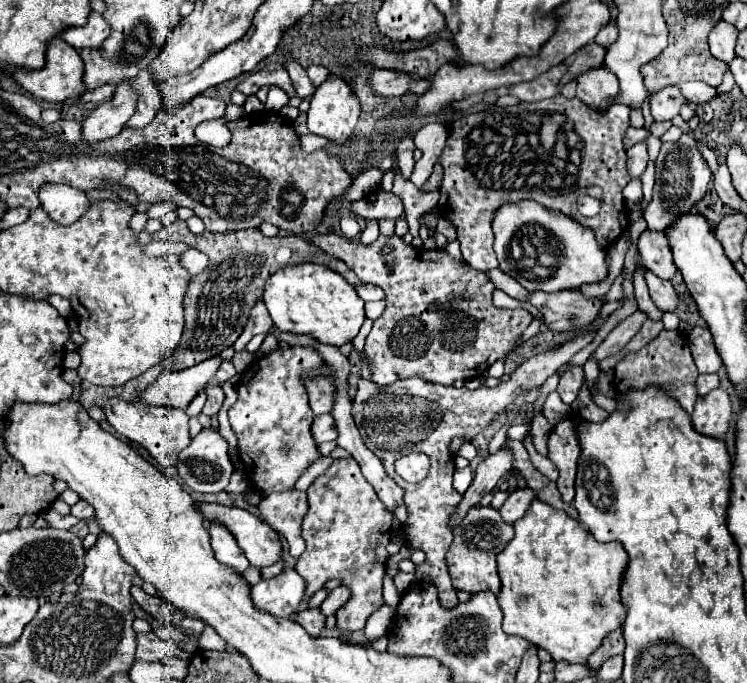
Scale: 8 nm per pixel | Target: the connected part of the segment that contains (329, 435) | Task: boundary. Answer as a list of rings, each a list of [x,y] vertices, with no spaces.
[[[321,414],[321,416],[315,416],[315,422],[313,422],[313,436],[315,436],[315,442],[321,444],[321,442],[327,442],[327,440],[335,440],[337,438],[337,428],[335,428],[335,422],[333,422],[333,414]]]

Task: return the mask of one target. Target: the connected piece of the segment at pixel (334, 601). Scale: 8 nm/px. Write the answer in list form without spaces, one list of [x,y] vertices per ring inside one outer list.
[[[339,586],[339,588],[335,588],[335,590],[329,592],[327,600],[321,604],[321,612],[323,612],[325,616],[331,616],[331,614],[335,614],[341,606],[345,606],[347,600],[349,600],[349,588],[347,588],[347,586]]]

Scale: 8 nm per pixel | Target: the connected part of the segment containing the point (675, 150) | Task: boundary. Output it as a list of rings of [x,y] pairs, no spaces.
[[[681,136],[677,142],[663,142],[661,152],[655,160],[655,188],[653,198],[647,204],[643,218],[649,226],[649,230],[665,230],[677,220],[683,212],[689,212],[707,192],[707,186],[711,182],[711,170],[699,150],[695,148],[693,138]]]

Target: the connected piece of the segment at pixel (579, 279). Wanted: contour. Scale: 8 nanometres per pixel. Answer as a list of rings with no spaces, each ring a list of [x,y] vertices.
[[[533,200],[501,206],[493,220],[493,236],[495,236],[493,250],[497,254],[499,268],[511,278],[515,278],[529,292],[577,290],[583,284],[597,284],[609,276],[605,250],[597,246],[593,230]]]

